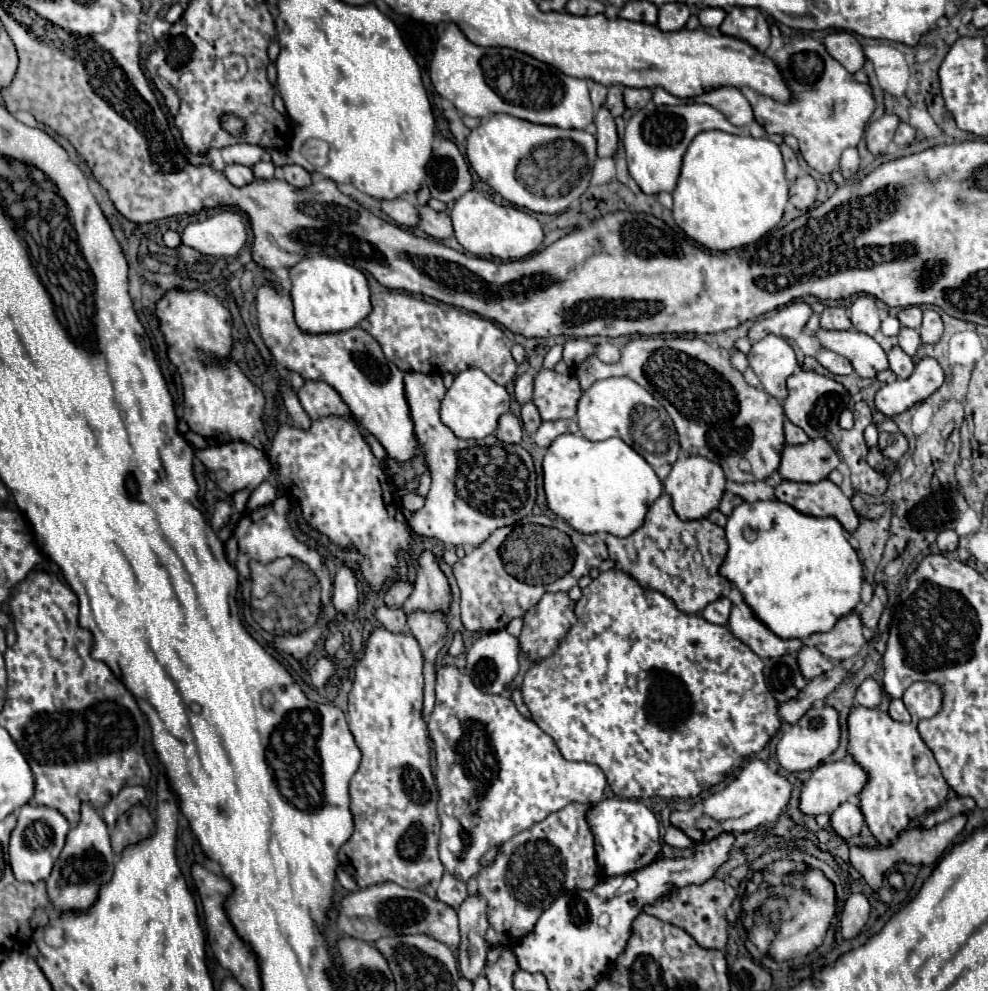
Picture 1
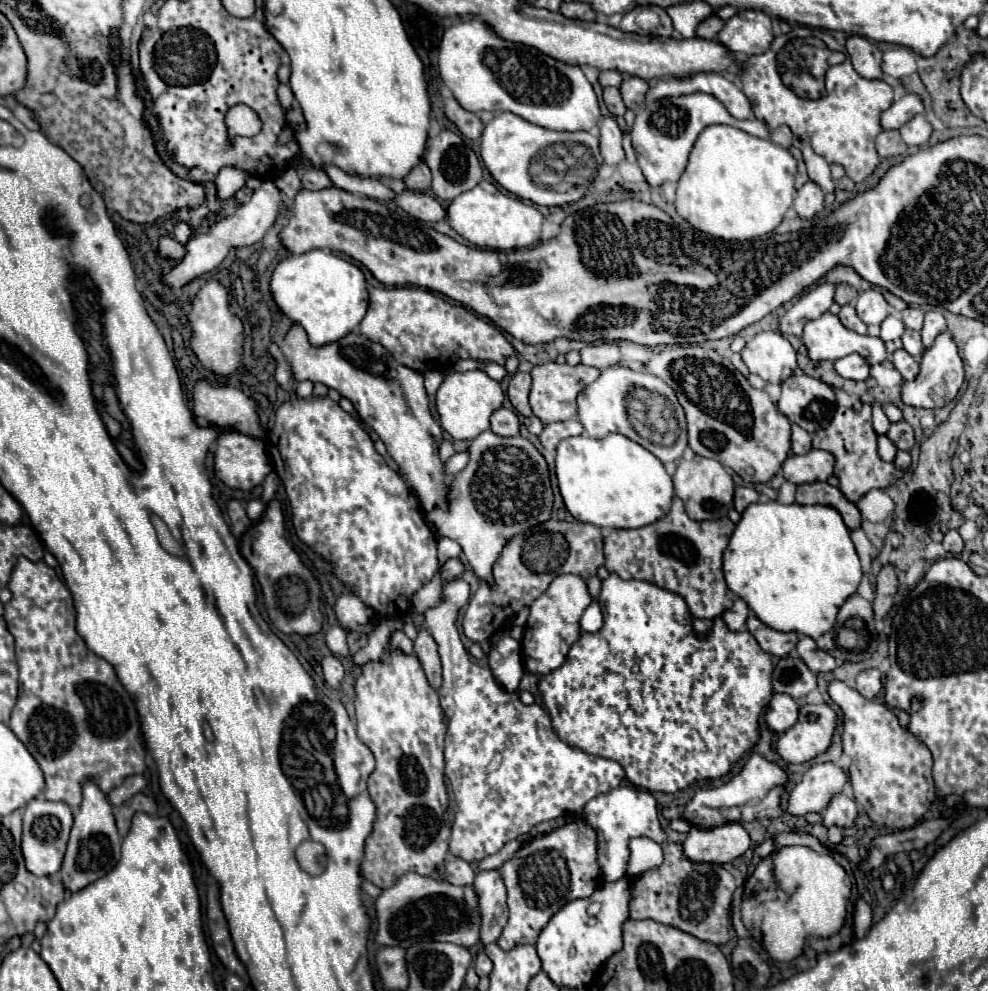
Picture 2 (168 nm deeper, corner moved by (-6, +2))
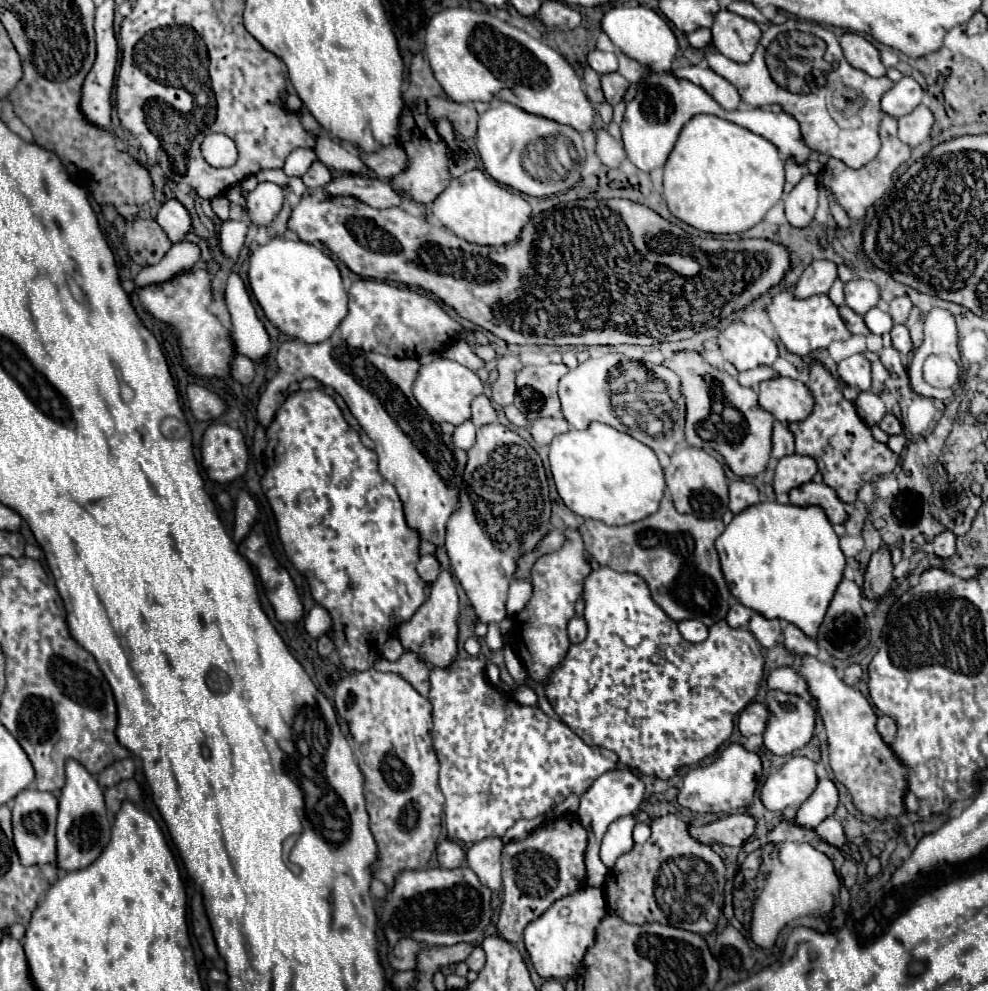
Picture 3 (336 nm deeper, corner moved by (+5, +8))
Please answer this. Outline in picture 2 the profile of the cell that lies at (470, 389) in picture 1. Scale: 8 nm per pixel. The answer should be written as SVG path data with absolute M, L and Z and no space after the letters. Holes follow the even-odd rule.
M448 371L444 373L444 381L436 391L436 413L444 431L448 431L454 439L472 441L480 433L490 429L490 415L498 407L502 407L504 391L498 381L490 379L484 371Z

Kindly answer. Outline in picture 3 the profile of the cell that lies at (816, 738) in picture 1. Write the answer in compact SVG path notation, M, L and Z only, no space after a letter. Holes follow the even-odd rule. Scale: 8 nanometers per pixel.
M767 691L765 705L771 717L763 739L773 755L789 755L811 741L815 729L815 709L811 703L783 691Z

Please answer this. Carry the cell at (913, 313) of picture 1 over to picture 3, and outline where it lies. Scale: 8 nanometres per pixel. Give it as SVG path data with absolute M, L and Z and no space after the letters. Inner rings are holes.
M897 297L891 301L891 309L889 309L889 315L893 317L895 323L905 323L907 317L909 317L909 311L911 311L911 301L905 299L905 297Z

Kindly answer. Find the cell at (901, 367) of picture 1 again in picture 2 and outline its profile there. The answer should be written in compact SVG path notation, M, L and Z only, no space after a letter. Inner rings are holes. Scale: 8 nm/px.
M904 349L894 351L894 355L892 355L892 363L894 363L894 367L900 371L900 375L904 377L904 381L912 381L912 379L916 379L916 375L918 375L918 363L916 363L914 357L908 355Z

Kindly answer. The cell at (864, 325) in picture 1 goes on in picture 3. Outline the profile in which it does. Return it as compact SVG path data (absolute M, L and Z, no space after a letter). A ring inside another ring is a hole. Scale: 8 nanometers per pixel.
M857 279L845 283L845 303L857 313L865 315L869 309L873 309L879 301L879 289L873 281Z

